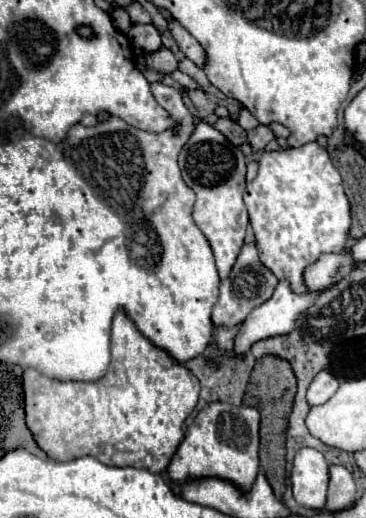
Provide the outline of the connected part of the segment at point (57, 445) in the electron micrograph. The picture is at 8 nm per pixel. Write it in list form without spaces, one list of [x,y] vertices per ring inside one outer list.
[[[118,312],[114,316],[114,324],[112,324],[112,342],[110,342],[110,354],[112,354],[112,360],[110,360],[110,366],[108,366],[108,372],[104,374],[104,378],[100,378],[98,382],[56,382],[56,380],[50,380],[50,378],[44,378],[40,376],[36,370],[24,370],[24,402],[26,402],[26,426],[28,430],[32,432],[36,444],[54,460],[72,460],[72,458],[80,458],[80,456],[94,456],[98,458],[102,464],[106,466],[116,466],[116,468],[126,468],[126,466],[132,466],[132,468],[144,468],[152,474],[158,474],[158,472],[164,472],[174,456],[174,452],[178,450],[180,442],[184,440],[184,422],[186,418],[192,414],[192,410],[196,408],[198,404],[198,396],[200,396],[200,382],[198,378],[184,366],[180,366],[178,362],[174,362],[164,350],[156,348],[148,338],[144,338],[136,326],[128,320],[128,316],[124,312]]]

